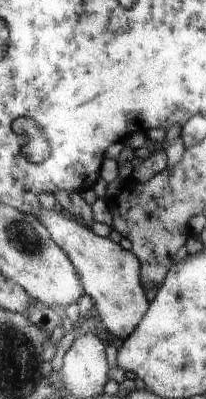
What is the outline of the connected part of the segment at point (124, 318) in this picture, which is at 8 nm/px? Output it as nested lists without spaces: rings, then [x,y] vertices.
[[[55,209],[49,210],[54,211],[48,211],[50,217],[48,217],[46,225],[50,227],[50,233],[52,233],[54,239],[69,252],[70,259],[73,259],[74,265],[77,267],[78,273],[80,273],[84,291],[94,298],[94,312],[101,316],[103,327],[110,331],[112,337],[120,337],[124,341],[132,337],[146,314],[149,313],[151,306],[150,299],[146,294],[147,289],[144,287],[141,259],[133,250],[126,250],[121,244],[116,243],[114,239],[110,239],[109,236],[100,235],[93,227],[79,218],[65,215],[62,211],[58,212]]]

